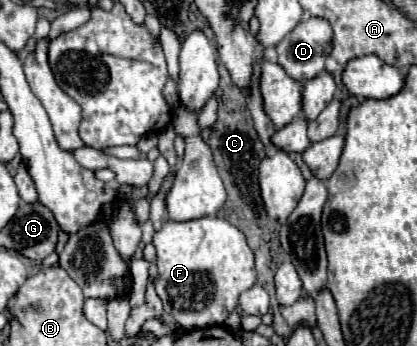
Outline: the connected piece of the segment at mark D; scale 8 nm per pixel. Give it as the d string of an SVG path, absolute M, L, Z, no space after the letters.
M323 18L299 22L295 30L277 44L279 66L305 84L325 70L327 54L331 52L331 26Z

